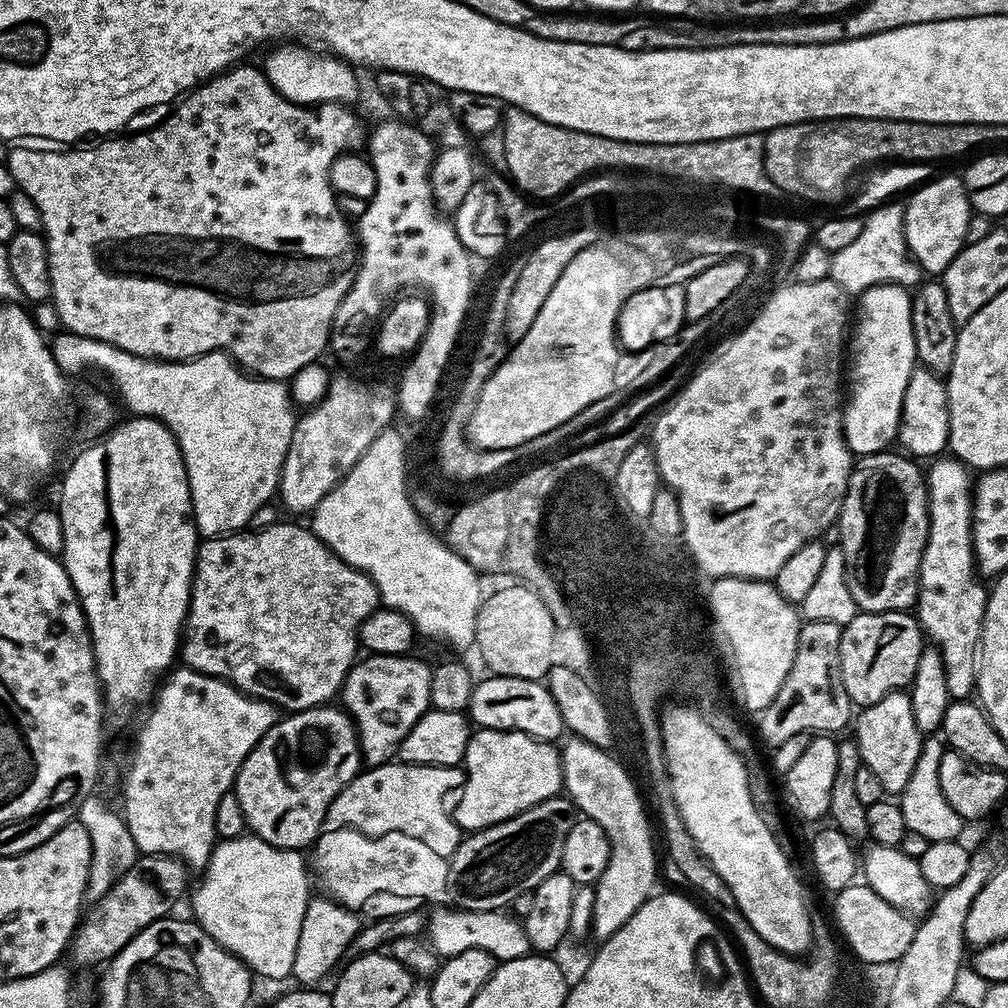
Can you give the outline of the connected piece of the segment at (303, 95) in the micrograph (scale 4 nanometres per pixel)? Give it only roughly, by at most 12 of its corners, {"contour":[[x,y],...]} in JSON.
{"contour":[[304,46],[277,48],[262,71],[287,100],[351,105],[357,69]]}

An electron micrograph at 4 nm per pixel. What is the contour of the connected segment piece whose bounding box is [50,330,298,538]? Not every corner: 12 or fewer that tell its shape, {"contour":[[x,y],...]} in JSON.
{"contour":[[60,330],[97,368],[163,420],[201,537],[277,495],[297,413],[283,380],[221,350],[158,360]]}

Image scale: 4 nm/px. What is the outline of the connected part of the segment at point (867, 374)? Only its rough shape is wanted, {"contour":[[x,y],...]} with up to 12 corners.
{"contour":[[902,284],[859,293],[844,441],[893,447],[917,367]]}

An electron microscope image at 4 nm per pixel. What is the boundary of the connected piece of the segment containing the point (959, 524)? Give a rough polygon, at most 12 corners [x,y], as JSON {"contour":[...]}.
{"contour":[[926,468],[914,615],[953,701],[976,691],[988,605],[972,554],[969,469]]}

